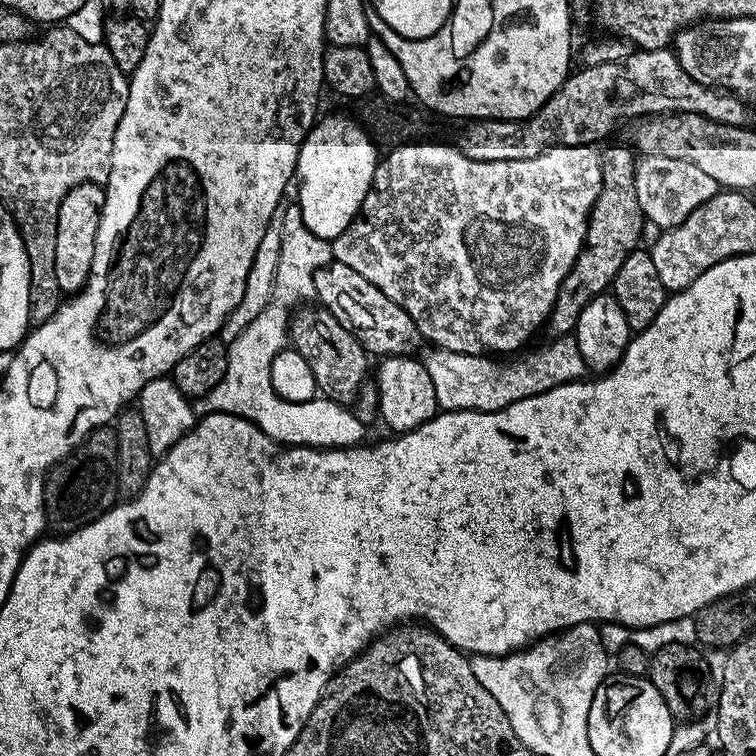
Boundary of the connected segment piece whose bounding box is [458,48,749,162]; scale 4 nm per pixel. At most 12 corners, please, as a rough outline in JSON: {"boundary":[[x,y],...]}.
{"boundary":[[675,51],[580,66],[532,116],[478,120],[484,162],[599,145],[623,120],[689,112],[749,123]]}

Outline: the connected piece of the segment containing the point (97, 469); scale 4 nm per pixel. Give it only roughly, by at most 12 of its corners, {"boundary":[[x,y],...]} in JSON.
{"boundary":[[95,428],[44,481],[44,514],[75,532],[118,500],[118,442]]}

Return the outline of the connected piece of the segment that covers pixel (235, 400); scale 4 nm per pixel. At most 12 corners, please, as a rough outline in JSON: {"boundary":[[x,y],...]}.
{"boundary":[[289,203],[271,300],[228,345],[195,401],[294,448],[365,443],[345,405],[291,404],[270,366],[290,313],[315,297],[331,243]]}

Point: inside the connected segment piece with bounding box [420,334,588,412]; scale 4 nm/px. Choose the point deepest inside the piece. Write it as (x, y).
(462, 382)

